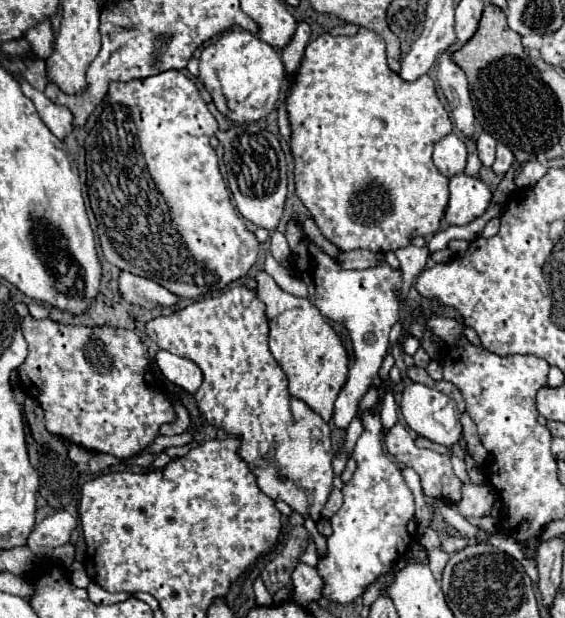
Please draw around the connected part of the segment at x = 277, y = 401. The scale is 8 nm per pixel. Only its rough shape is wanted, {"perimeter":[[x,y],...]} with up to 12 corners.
{"perimeter":[[245,285],[147,323],[203,371],[209,425],[319,521],[331,431],[287,391]]}

